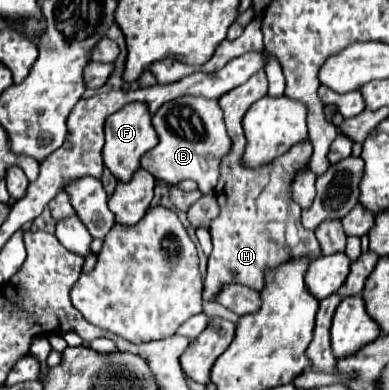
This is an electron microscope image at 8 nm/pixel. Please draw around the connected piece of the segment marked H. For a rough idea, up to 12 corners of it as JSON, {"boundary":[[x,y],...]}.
{"boundary":[[263,71],[219,99],[233,151],[221,161],[203,301],[231,283],[321,255],[289,195],[311,143],[287,161],[241,163],[243,115]]}

